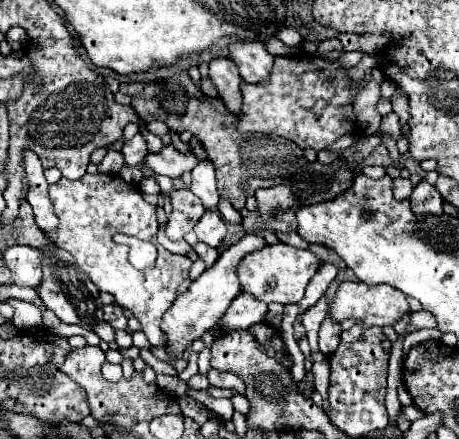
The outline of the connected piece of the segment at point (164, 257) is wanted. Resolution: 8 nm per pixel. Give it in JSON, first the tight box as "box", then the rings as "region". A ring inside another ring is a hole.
{"box":[48,173,192,347],"region":[[[86,173],[82,179],[70,181],[60,179],[50,185],[50,199],[54,205],[54,213],[60,219],[56,233],[48,237],[64,251],[72,253],[76,265],[94,281],[100,291],[106,291],[116,297],[116,303],[128,309],[142,325],[152,347],[166,347],[168,335],[160,329],[160,321],[168,305],[176,299],[178,285],[188,277],[192,261],[184,255],[174,255],[166,251],[156,241],[158,221],[156,207],[146,203],[136,185],[126,183],[120,175],[112,173]],[[116,233],[134,235],[142,241],[152,241],[158,249],[156,267],[138,271],[128,261],[128,245],[114,243]]]}

